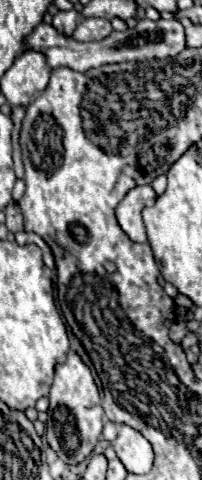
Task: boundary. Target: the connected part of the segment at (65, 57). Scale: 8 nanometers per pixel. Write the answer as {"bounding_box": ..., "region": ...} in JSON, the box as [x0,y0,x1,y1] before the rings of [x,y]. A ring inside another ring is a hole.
{"bounding_box":[24,18,186,72],"region":[[[142,18],[138,20],[136,28],[128,28],[126,32],[112,32],[108,38],[100,42],[76,42],[74,38],[68,38],[64,34],[58,34],[50,24],[36,26],[34,32],[26,38],[24,48],[34,48],[46,54],[48,66],[50,68],[72,68],[76,72],[88,72],[90,68],[100,68],[102,64],[112,64],[112,62],[142,62],[142,60],[152,60],[152,58],[166,58],[166,56],[176,56],[180,50],[186,48],[184,40],[184,28],[176,20],[148,20]]]}

